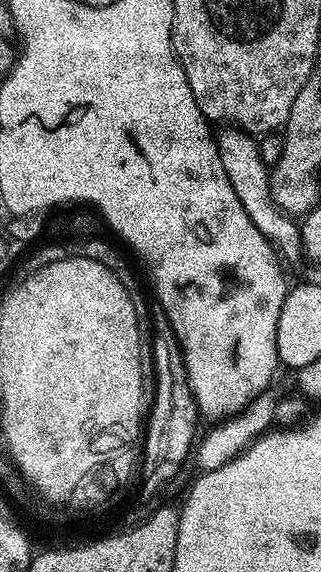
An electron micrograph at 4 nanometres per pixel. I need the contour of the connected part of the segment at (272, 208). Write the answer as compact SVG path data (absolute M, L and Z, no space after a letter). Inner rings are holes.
M226 128L223 134L217 135L218 151L220 152L220 164L224 164L224 172L228 172L228 184L236 192L240 204L244 204L244 212L260 228L260 232L269 242L281 244L281 242L297 243L300 238L300 226L293 217L287 216L275 206L270 199L270 170L261 159L259 139L245 130Z

